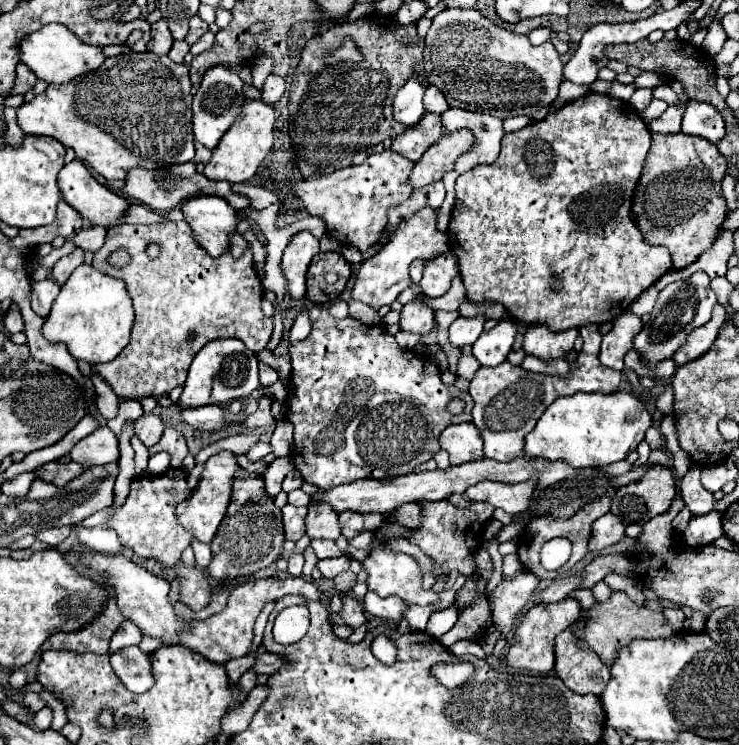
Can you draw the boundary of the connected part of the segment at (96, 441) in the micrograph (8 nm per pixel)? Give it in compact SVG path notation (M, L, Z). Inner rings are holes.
M99 427L71 449L71 459L83 467L107 465L119 459L119 441L109 427Z

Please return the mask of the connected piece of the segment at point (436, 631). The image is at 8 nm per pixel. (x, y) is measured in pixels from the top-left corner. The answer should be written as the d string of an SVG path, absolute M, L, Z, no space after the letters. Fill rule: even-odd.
M454 603L443 611L434 612L428 620L425 632L431 637L439 639L455 625L458 617L458 609Z

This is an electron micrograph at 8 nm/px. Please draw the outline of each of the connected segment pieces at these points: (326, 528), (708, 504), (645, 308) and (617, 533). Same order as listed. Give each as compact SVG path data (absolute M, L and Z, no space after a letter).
M315 503L309 505L309 515L305 519L307 535L311 539L337 539L341 535L341 527L337 521L339 513L333 511L327 503Z
M692 465L681 481L683 501L693 515L705 515L714 510L716 500L713 494L705 490L700 481L701 468Z
M649 287L649 291L645 291L631 307L633 307L633 313L637 313L639 317L643 313L651 313L653 305L655 305L655 299L657 299L657 289L655 287Z
M607 513L593 523L593 533L589 539L589 551L597 553L609 545L619 543L623 537L625 537L625 527L623 527L621 519Z

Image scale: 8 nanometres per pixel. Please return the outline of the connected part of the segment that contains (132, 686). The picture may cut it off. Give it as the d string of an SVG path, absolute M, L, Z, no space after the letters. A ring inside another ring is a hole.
M125 647L125 651L111 653L111 665L129 691L145 693L153 687L149 655L145 655L139 647Z

